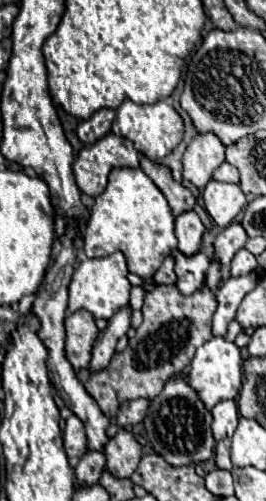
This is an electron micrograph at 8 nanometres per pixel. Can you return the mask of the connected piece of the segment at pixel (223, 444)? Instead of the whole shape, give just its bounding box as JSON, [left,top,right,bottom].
[215,439,233,471]

